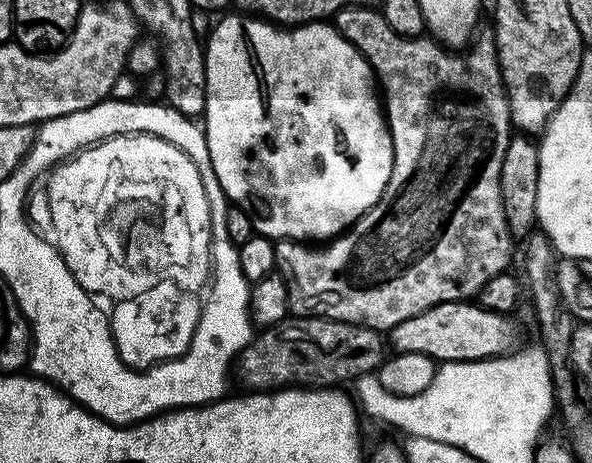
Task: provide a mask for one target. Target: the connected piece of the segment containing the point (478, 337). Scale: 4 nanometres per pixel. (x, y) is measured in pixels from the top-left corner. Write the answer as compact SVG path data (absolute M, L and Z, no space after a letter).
M471 300L442 302L417 316L409 316L409 320L401 320L401 324L397 324L390 330L389 338L391 338L391 346L396 355L421 353L434 358L439 364L444 362L480 362L486 358L502 358L504 354L512 353L520 345L519 330L509 319L511 318L506 313L489 310Z

